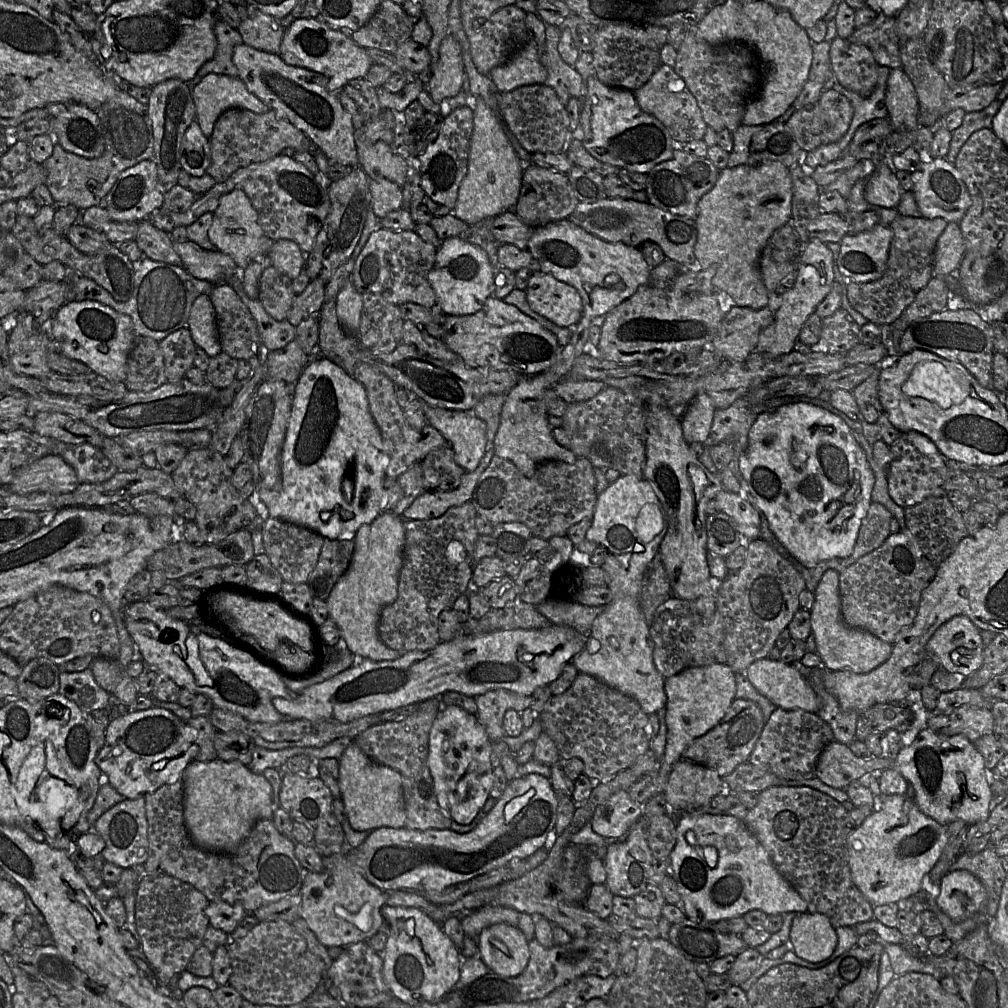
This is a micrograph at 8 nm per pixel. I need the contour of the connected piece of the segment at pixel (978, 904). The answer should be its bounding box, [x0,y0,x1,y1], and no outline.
[935,870,986,922]

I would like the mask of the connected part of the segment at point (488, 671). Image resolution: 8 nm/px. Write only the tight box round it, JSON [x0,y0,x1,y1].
[274,625,586,722]

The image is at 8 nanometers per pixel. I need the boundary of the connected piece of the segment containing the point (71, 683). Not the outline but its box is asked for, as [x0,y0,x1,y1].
[59,668,110,713]

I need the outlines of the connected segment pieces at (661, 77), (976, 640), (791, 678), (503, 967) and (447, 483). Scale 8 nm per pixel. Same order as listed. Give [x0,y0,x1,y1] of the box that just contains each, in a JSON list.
[[634,63,708,145],[927,615,984,679],[744,658,819,713],[478,923,529,976],[420,446,465,492]]

